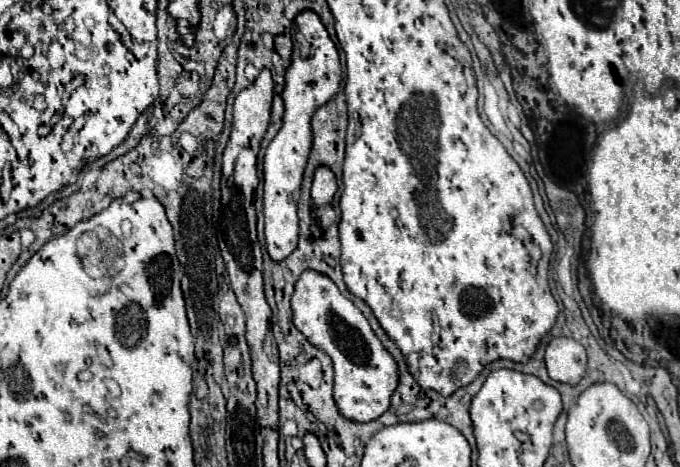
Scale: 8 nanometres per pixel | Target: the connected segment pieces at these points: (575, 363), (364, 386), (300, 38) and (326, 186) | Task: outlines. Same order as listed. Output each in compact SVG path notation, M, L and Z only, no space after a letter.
M561 336L549 342L545 350L545 364L553 380L573 386L585 374L587 354L585 354L585 348L577 340Z
M305 270L295 284L295 292L291 296L291 312L295 328L299 328L299 332L315 348L323 350L333 360L333 398L341 414L355 422L371 422L379 418L389 408L391 394L399 382L399 374L395 360L383 348L361 310L339 292L337 284L329 276L315 270Z
M303 10L295 16L293 28L293 54L291 66L285 72L285 90L283 90L283 126L277 136L271 140L263 159L263 214L266 250L275 260L280 262L297 248L299 234L299 218L297 218L297 202L301 194L303 172L313 144L313 128L311 118L319 106L329 102L341 84L341 60L335 42L329 38L319 14L313 10Z
M319 168L317 178L315 178L315 184L313 184L313 192L311 192L313 204L315 204L317 208L331 204L335 192L337 192L335 174L333 174L329 168Z

